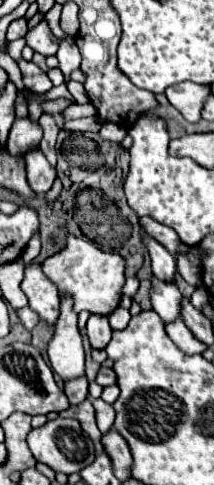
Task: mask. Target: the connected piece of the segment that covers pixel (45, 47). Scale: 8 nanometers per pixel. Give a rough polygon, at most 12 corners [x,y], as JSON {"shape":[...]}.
{"shape":[[42,19],[26,33],[26,45],[44,57],[54,55],[58,39]]}

